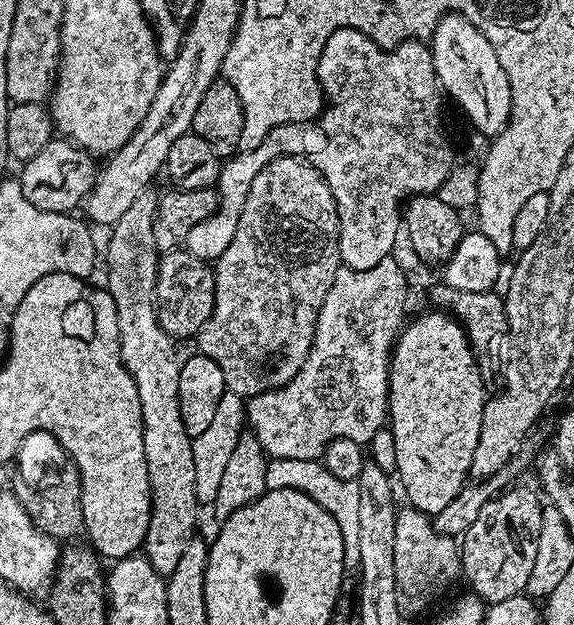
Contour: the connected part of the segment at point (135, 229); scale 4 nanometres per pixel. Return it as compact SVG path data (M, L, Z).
M145 189L135 196L131 208L123 212L117 223L113 224L111 244L103 257L103 271L106 274L106 287L115 300L115 316L119 316L119 344L121 345L121 363L133 378L139 396L141 415L143 416L143 452L147 460L147 476L151 492L151 524L147 524L147 536L143 547L143 556L163 576L175 572L187 544L195 537L193 530L197 526L199 505L195 496L194 457L192 455L193 438L185 427L185 417L181 414L181 368L182 359L177 359L174 339L163 332L157 319L157 259L159 251L155 244L155 212L158 195L152 189Z

